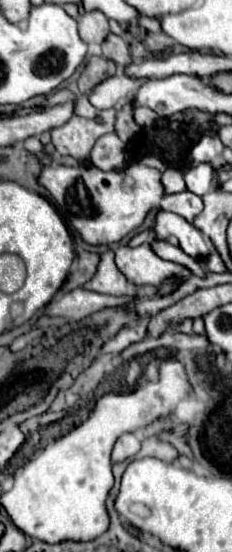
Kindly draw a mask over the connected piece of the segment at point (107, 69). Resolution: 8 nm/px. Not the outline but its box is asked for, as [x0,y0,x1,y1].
[78,56,116,94]

